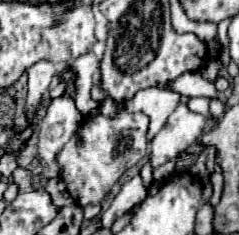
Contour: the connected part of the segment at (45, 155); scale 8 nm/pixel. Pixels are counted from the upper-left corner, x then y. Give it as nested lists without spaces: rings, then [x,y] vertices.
[[[65,69],[59,73],[59,79],[67,83],[67,91],[65,95],[49,101],[47,113],[43,121],[39,123],[39,161],[54,161],[51,164],[43,162],[44,170],[41,175],[47,178],[59,176],[57,153],[83,125],[83,115],[77,111],[75,101],[73,101],[75,73],[71,69]]]

